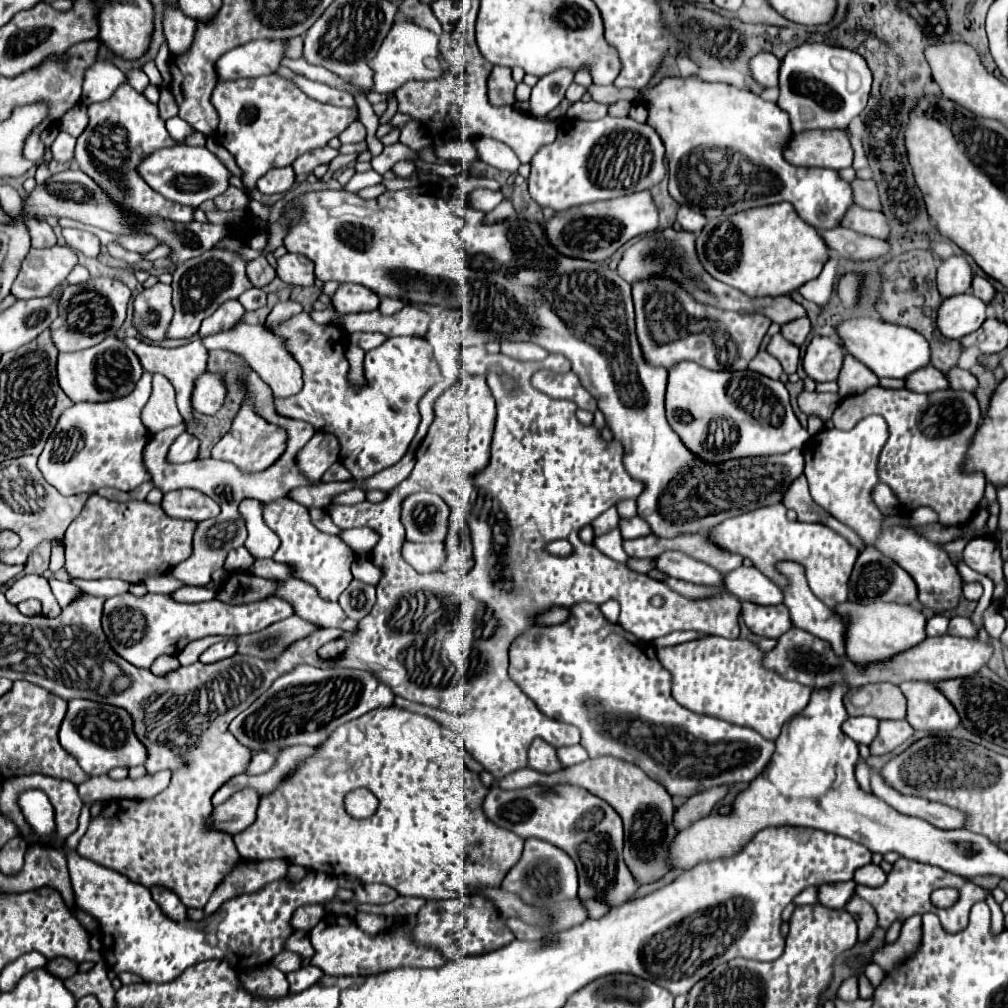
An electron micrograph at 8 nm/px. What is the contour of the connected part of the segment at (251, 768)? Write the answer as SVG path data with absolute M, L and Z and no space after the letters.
M254 752L244 774L248 774L248 776L262 774L262 772L266 772L266 770L272 768L274 760L276 760L276 758L274 758L274 754L270 754L270 752Z

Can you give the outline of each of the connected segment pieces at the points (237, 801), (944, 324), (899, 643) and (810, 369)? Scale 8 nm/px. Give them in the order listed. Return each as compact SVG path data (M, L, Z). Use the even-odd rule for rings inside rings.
M250 786L238 790L224 804L214 808L214 816L210 816L210 828L220 828L224 832L238 834L248 828L256 818L258 808L258 792Z
M958 294L946 298L938 308L938 330L942 336L960 340L962 336L974 332L986 320L986 304L972 294Z
M842 602L834 612L838 616L850 616L850 632L846 634L846 654L856 664L868 664L876 660L886 660L926 638L926 614L918 608L882 602L882 604L848 604Z
M816 336L806 350L802 366L804 372L814 382L830 382L838 378L842 360L844 360L844 350L836 340Z

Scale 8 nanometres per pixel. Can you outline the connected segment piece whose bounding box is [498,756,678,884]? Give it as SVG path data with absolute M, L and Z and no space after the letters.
M602 756L598 760L586 760L572 768L558 770L554 774L538 774L532 768L524 768L498 780L498 786L502 790L518 790L532 784L574 784L606 800L624 822L624 860L638 884L656 882L668 872L668 844L678 834L672 824L676 808L666 788L662 788L662 784L658 784L656 780L650 780L650 776L646 776L646 772L642 772L640 768L634 768L634 764L626 764L626 760L614 760L612 756Z

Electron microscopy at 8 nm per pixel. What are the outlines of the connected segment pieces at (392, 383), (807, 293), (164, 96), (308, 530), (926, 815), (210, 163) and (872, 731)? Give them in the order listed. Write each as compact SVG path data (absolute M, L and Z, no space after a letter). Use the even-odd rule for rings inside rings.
M300 312L292 316L290 320L278 324L272 332L284 340L286 350L292 354L294 360L298 360L304 372L304 390L300 394L290 396L290 398L274 398L274 408L280 416L310 420L310 424L314 424L316 430L332 430L332 434L336 434L340 440L340 448L346 448L344 452L348 460L348 470L358 480L374 476L376 472L396 464L406 454L412 438L416 436L418 424L420 424L418 402L440 380L438 364L434 360L432 346L428 344L428 340L388 338L382 346L366 352L366 358L364 358L366 384L352 386L348 380L350 362L346 358L348 332L331 323L326 326L314 324L306 312Z
M830 260L830 262L824 266L822 274L820 274L816 280L810 280L808 284L804 284L798 292L800 292L806 300L824 306L824 304L828 302L828 298L830 298L834 278L836 278L836 260Z
M168 88L160 90L158 108L160 108L160 116L162 116L164 120L168 120L168 118L172 118L172 116L178 114L178 104L176 104L176 100L174 100L174 96L172 96L172 92L170 92Z
M272 500L262 506L264 510L264 522L268 528L272 528L280 540L282 546L274 554L274 560L280 564L288 564L290 572L294 578L308 582L310 586L316 588L318 596L322 600L338 600L340 590L347 588L353 579L351 564L353 562L353 552L342 540L336 540L330 534L320 532L318 528L312 528L308 508L294 502L294 500Z
M874 774L872 776L872 792L882 798L886 804L894 806L898 812L906 816L918 816L938 828L950 830L950 828L962 828L966 822L966 814L958 812L958 808L950 808L940 802L928 802L924 798L914 798L914 796L902 796L894 788L890 788L882 776Z
M174 146L174 148L156 150L146 160L142 160L138 172L148 182L148 186L160 192L164 198L174 200L178 204L194 206L194 208L226 192L226 188L230 186L228 180L232 178L232 172L224 166L224 162L204 146L196 146L196 148L194 146Z
M870 716L848 718L846 724L842 724L842 732L846 732L846 736L850 736L858 744L870 744L878 732L878 720Z

